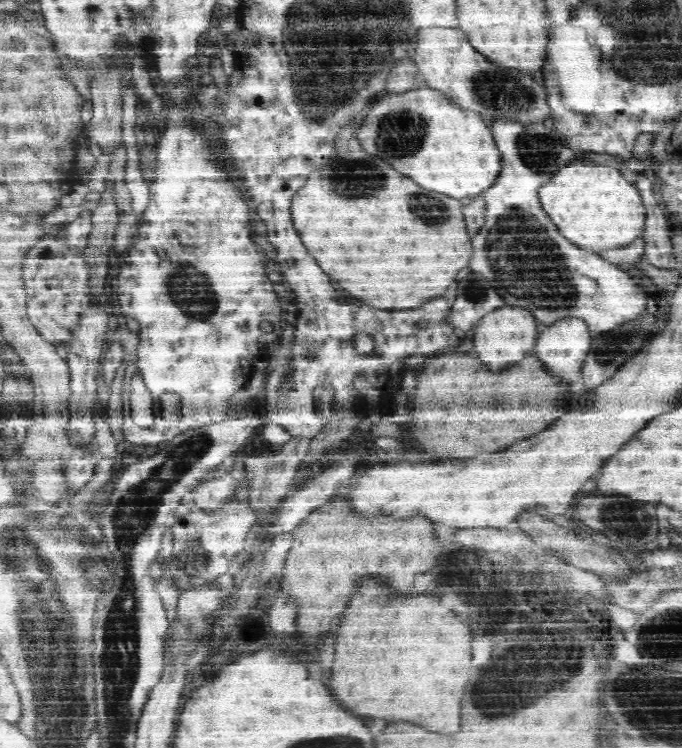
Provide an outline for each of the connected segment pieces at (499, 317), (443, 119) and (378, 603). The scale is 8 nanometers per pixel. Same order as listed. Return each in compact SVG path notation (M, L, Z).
M500 306L482 318L474 334L474 348L490 368L506 368L512 362L522 360L530 350L534 350L538 338L538 320L530 310L522 306Z
M429 87L414 89L400 94L384 94L364 118L358 138L364 144L364 150L376 156L386 156L398 172L406 172L424 188L454 196L454 198L475 197L489 189L501 175L503 159L501 149L492 136L493 132L482 115L473 110L460 108L448 100L443 92Z
M364 578L360 588L354 592L338 628L336 660L332 670L334 694L346 704L346 708L354 708L354 712L362 712L362 716L418 720L418 724L426 724L426 728L434 728L434 732L458 732L462 718L462 694L472 670L474 638L470 626L456 622L460 622L458 614L454 610L442 608L438 594L424 592L416 596L404 596L382 586L374 578Z

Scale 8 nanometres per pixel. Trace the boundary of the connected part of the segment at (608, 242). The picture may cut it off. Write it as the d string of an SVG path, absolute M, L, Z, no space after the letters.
M572 159L542 185L539 195L542 206L562 234L592 252L626 246L642 236L647 214L641 192L624 178L616 164L600 166L590 160Z

